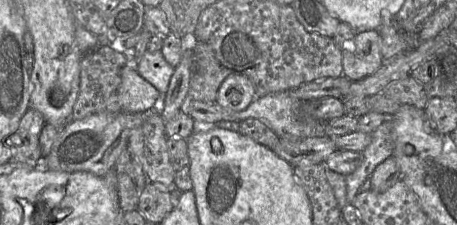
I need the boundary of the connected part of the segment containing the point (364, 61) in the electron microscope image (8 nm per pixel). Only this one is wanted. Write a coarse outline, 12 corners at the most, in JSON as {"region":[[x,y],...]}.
{"region":[[378,30],[341,49],[343,75],[361,80],[382,63]]}

